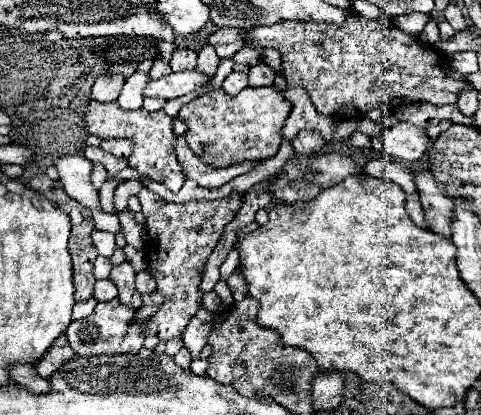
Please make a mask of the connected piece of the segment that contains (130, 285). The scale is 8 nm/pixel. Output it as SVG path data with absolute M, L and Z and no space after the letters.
M123 262L119 266L113 266L109 280L117 286L119 290L119 300L121 304L131 304L131 296L135 292L135 270L129 262Z

